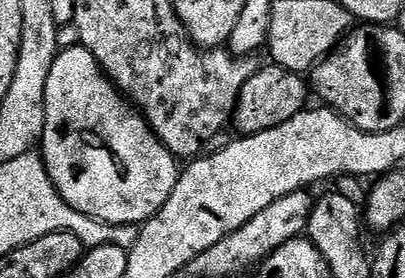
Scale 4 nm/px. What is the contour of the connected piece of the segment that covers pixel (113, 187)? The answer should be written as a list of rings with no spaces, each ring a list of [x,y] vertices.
[[[65,46],[50,65],[50,77],[46,81],[46,125],[42,140],[42,158],[52,184],[58,193],[78,213],[89,215],[103,223],[143,225],[158,214],[162,205],[174,193],[178,178],[178,160],[162,145],[129,100],[125,99],[112,80],[105,75],[98,61],[85,47]]]

